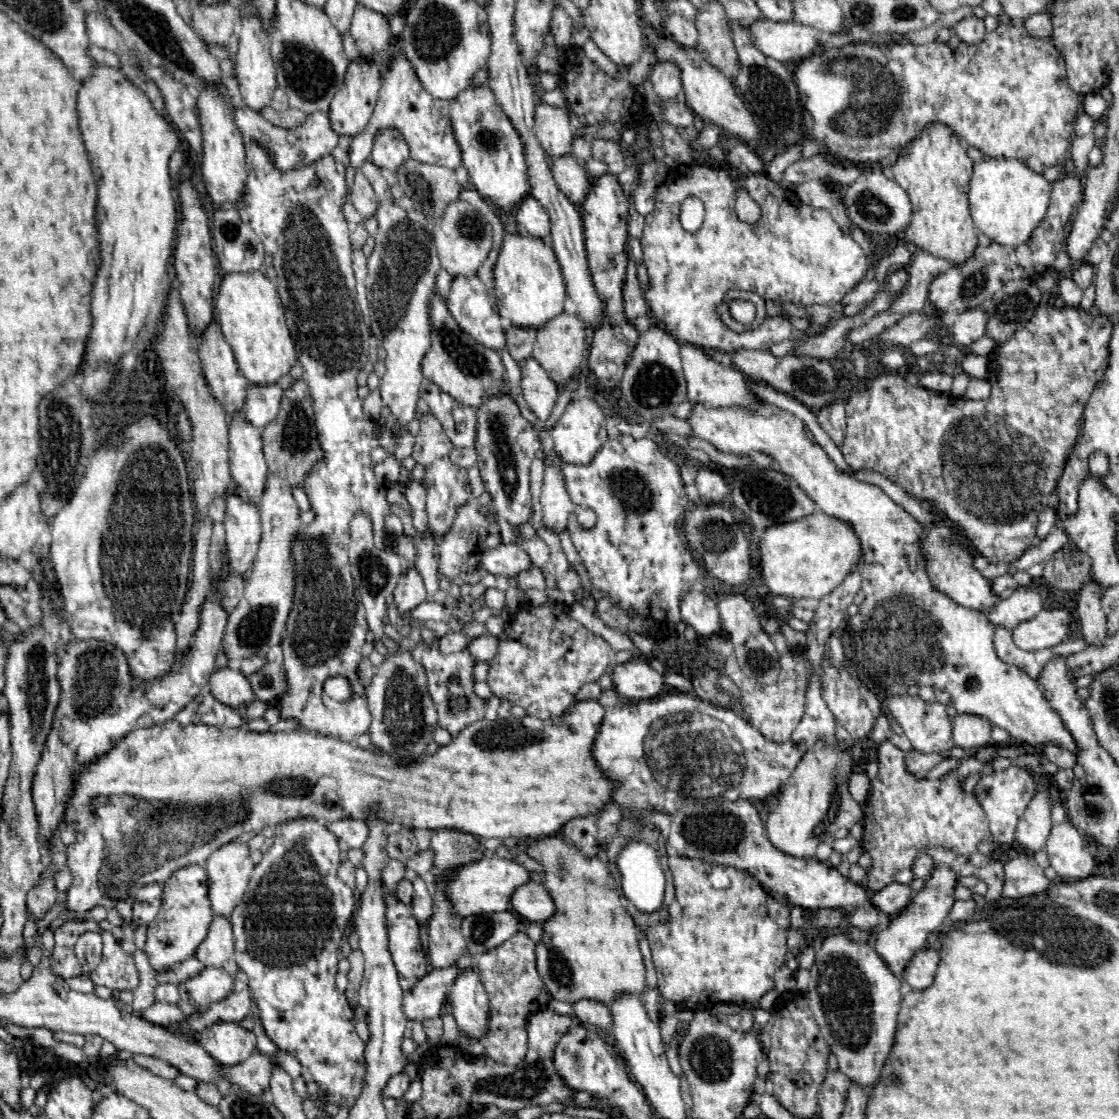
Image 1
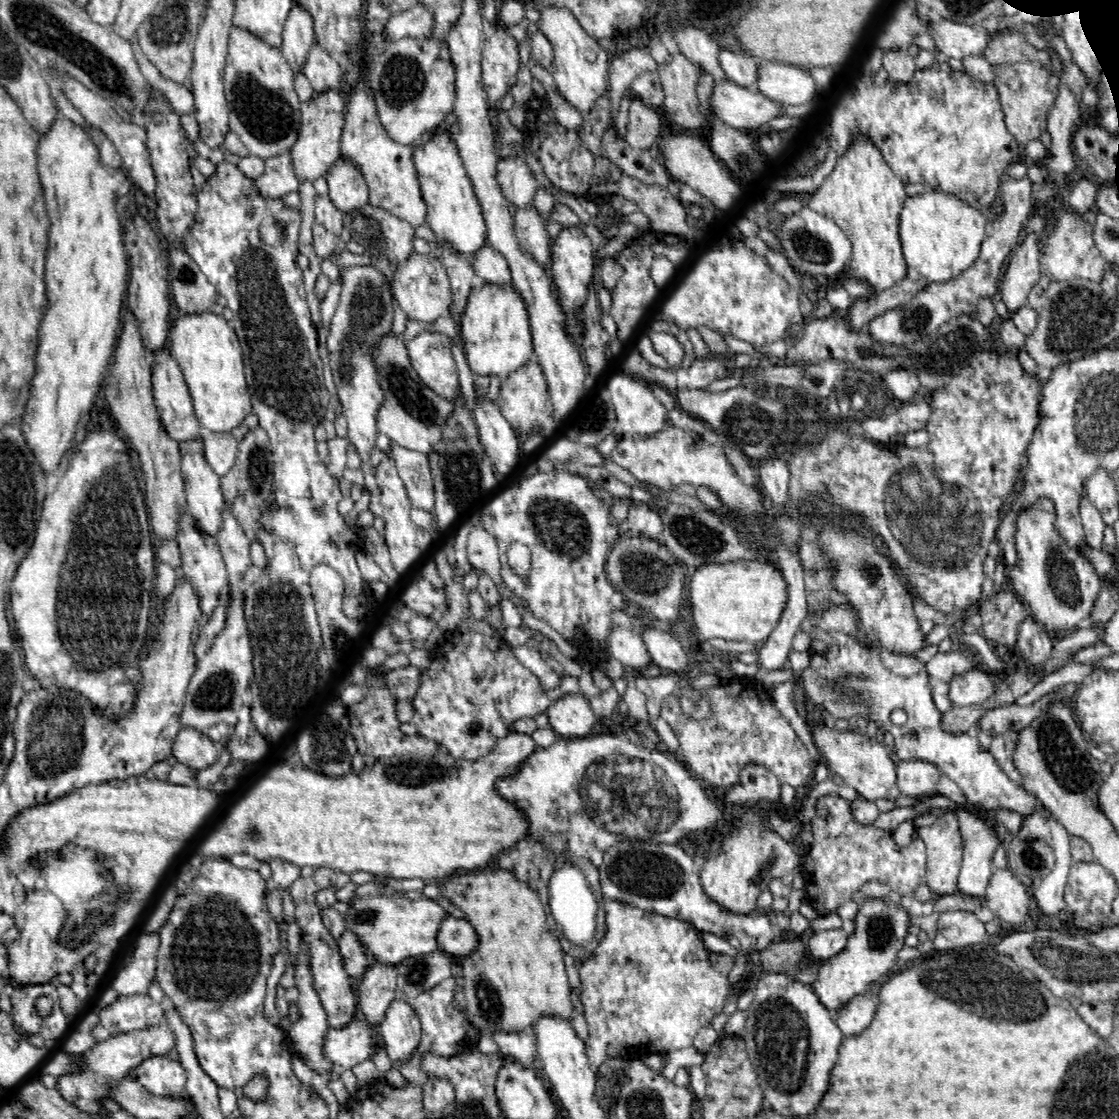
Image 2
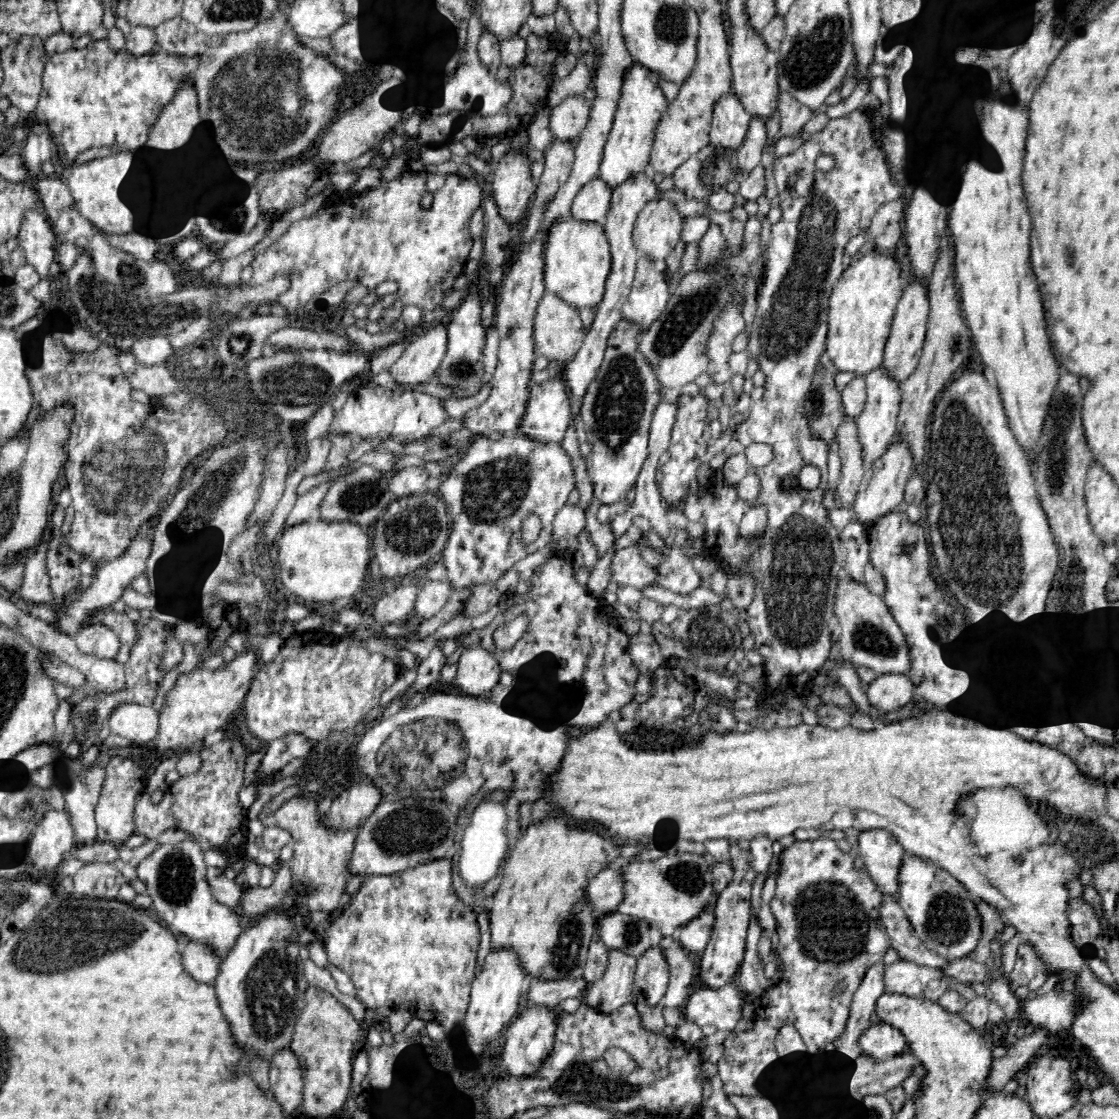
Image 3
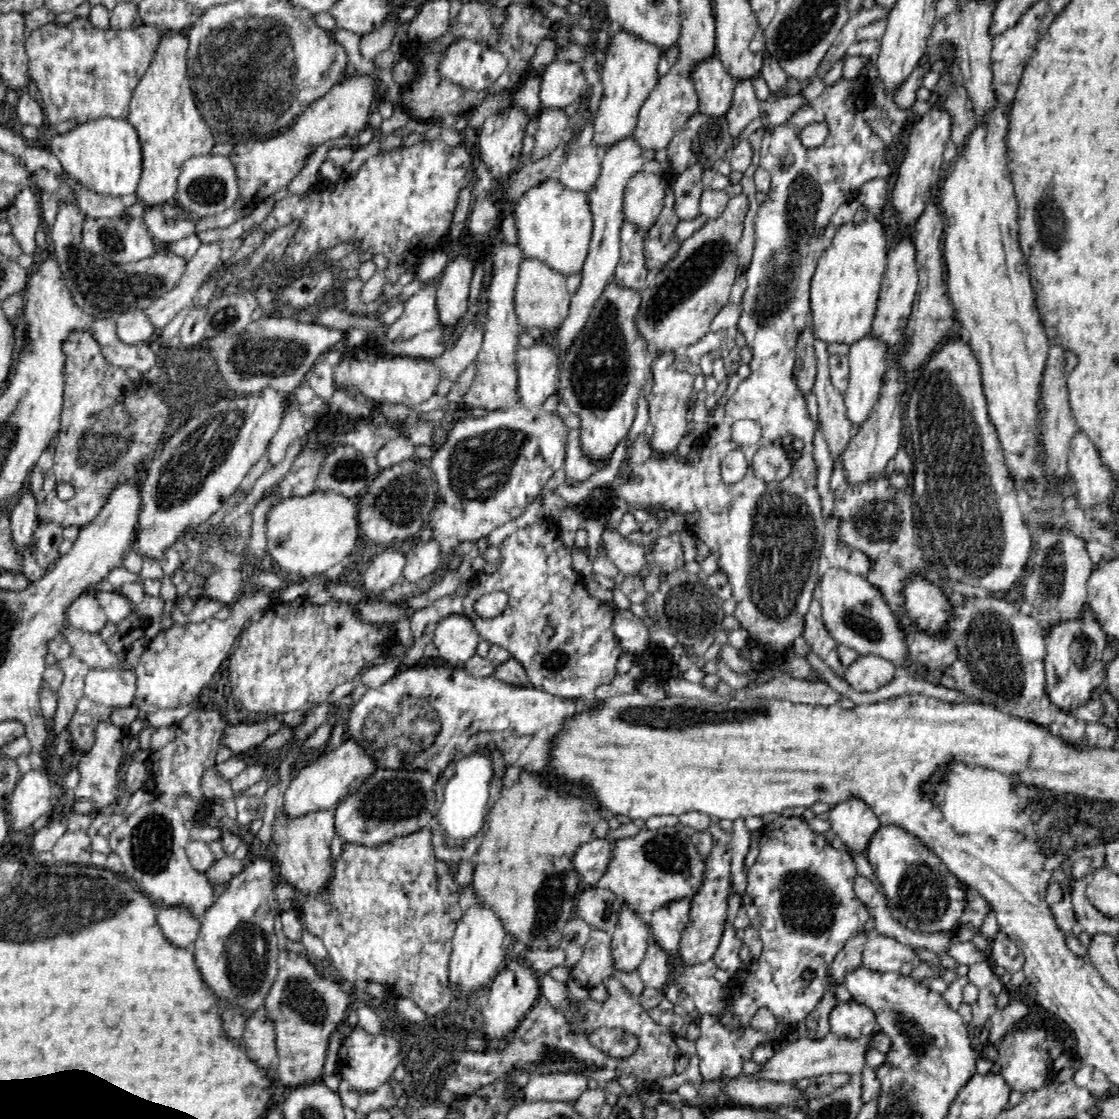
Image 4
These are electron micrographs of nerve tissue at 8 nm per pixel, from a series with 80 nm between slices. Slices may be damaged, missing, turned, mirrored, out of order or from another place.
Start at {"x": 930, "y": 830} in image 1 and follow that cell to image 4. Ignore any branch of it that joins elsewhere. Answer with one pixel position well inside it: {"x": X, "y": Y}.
{"x": 177, "y": 770}

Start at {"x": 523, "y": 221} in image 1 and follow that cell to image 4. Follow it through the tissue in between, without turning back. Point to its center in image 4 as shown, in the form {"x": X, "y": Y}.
{"x": 580, "y": 170}

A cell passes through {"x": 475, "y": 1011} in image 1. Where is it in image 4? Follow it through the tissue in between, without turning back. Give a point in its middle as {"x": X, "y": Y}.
{"x": 630, "y": 942}

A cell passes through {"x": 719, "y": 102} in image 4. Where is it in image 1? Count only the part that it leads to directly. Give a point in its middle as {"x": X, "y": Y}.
{"x": 390, "y": 149}

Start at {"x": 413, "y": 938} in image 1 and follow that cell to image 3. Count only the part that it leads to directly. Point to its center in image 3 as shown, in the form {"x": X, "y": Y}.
{"x": 725, "y": 952}

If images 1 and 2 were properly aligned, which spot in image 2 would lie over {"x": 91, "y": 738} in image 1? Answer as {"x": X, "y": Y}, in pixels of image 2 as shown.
{"x": 50, "y": 793}

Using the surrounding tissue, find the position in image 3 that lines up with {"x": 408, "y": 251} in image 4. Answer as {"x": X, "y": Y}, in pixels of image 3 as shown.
{"x": 423, "y": 279}

